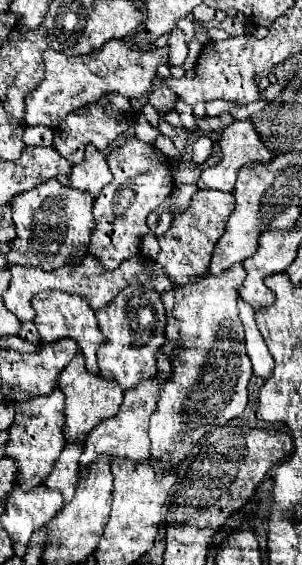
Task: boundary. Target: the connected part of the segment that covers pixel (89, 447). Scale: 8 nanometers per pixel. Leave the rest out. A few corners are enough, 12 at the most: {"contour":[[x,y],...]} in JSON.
{"contour":[[157,353],[157,375],[125,391],[115,419],[87,435],[79,459],[97,453],[149,457],[147,427],[171,365]]}

